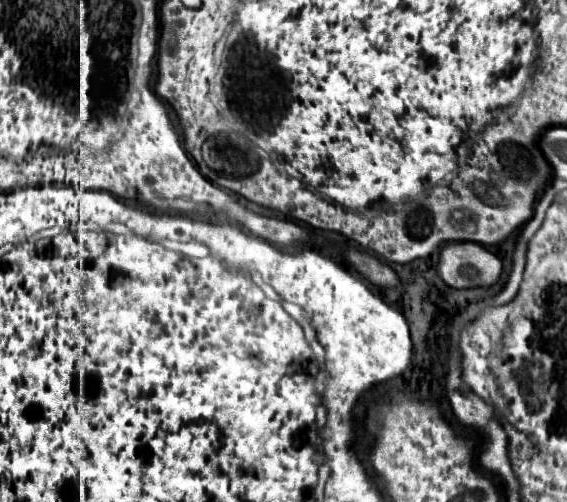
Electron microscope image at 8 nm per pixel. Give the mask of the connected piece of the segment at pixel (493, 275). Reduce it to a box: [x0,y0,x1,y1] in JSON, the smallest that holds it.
[439,242,503,288]

